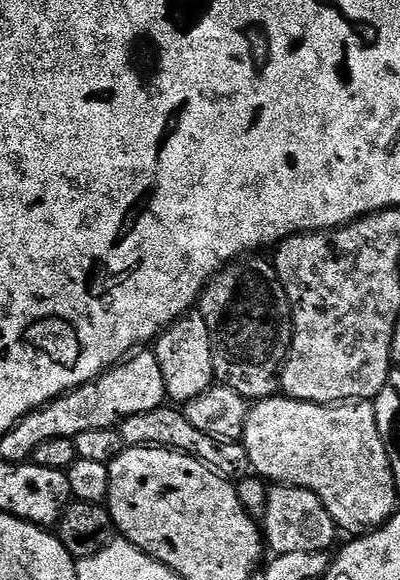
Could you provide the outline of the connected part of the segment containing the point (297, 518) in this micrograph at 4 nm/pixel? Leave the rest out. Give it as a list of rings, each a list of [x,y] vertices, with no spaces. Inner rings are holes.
[[[275,486],[268,491],[267,512],[263,515],[261,528],[265,533],[266,547],[275,554],[294,554],[300,550],[326,552],[337,535],[333,518],[317,494],[286,486]]]

